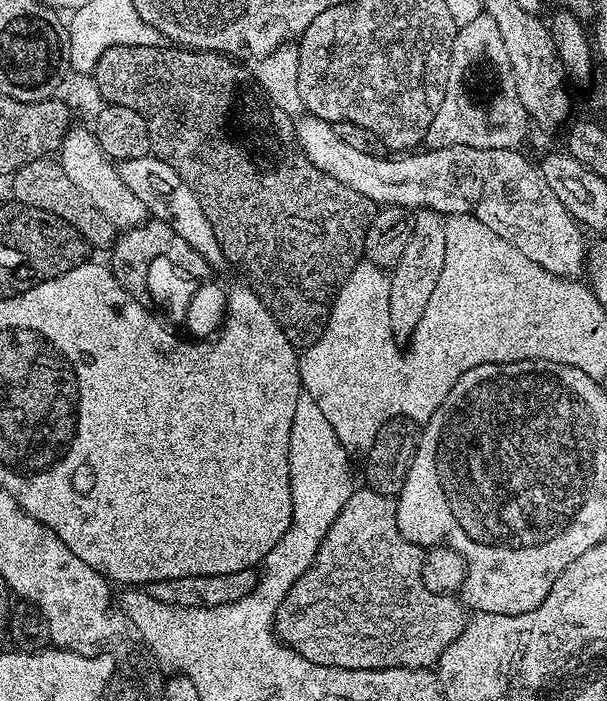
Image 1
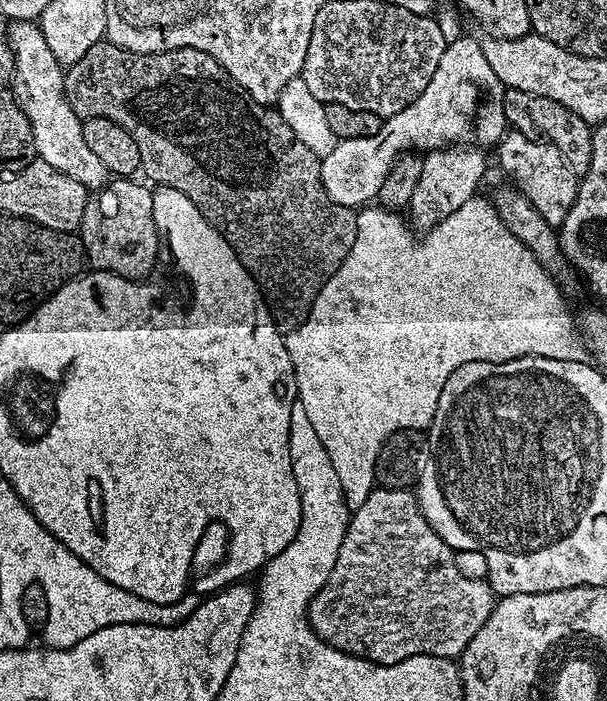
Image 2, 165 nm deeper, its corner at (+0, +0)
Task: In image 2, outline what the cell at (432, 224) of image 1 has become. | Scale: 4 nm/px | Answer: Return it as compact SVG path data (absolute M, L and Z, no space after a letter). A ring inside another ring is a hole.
M449 146L437 148L435 152L429 152L423 157L422 178L418 178L414 198L410 198L406 209L413 229L433 228L438 222L442 222L442 218L454 214L458 206L477 195L476 187L484 176L484 156L480 152L483 151L476 146Z

